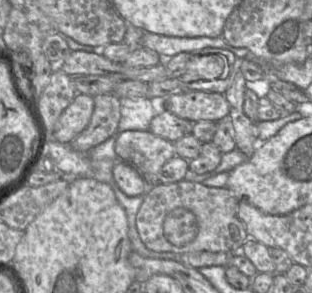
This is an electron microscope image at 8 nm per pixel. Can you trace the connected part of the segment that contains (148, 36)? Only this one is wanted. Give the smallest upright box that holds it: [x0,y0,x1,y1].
[141,32,248,59]

